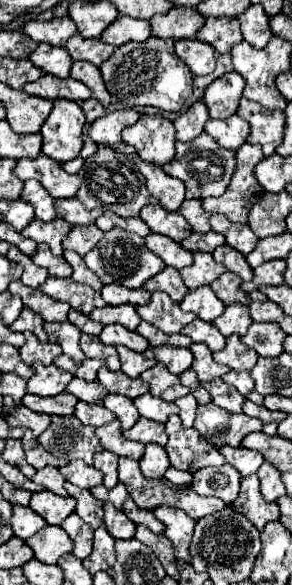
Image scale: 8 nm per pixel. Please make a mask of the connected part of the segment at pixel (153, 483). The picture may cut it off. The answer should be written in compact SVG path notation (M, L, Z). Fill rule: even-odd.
M120 457L120 465L118 465L118 477L120 481L126 485L130 497L134 499L134 503L142 509L156 509L160 505L170 505L170 507L178 507L182 509L186 515L190 515L194 521L198 521L200 517L206 517L206 515L212 515L212 513L218 513L226 507L226 503L218 497L202 497L198 493L194 493L192 487L188 485L174 485L166 479L148 479L142 475L138 463L134 459L126 459L126 457Z

